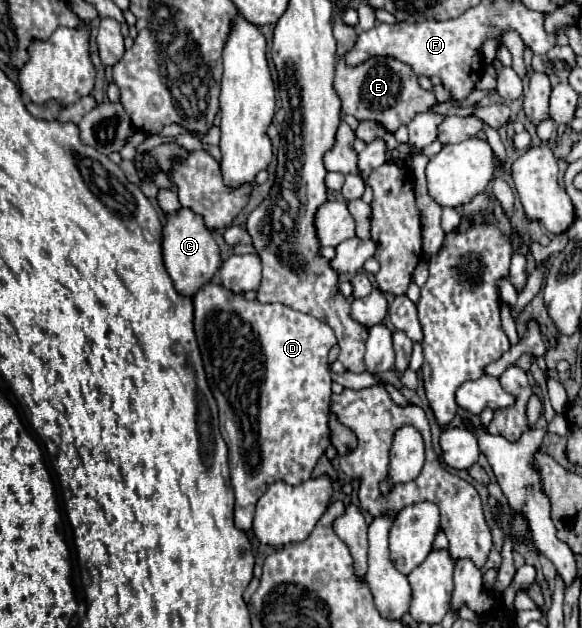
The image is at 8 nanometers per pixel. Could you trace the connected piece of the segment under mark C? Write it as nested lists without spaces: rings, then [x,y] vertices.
[[[180,209],[174,217],[166,219],[166,225],[162,229],[164,235],[164,263],[166,269],[174,281],[174,287],[184,297],[194,297],[198,289],[212,281],[214,273],[218,271],[222,259],[220,259],[220,247],[214,241],[212,233],[206,229],[200,215],[192,213],[190,209]]]

